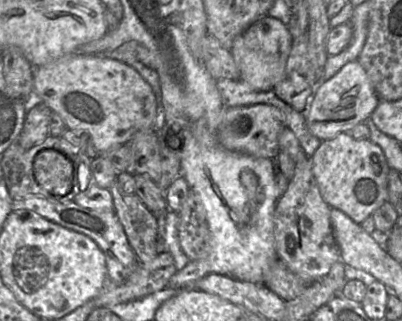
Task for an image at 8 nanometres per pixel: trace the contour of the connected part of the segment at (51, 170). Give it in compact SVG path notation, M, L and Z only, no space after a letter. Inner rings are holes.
M40 151L34 159L33 172L38 184L53 195L63 196L71 189L72 163L58 151Z

